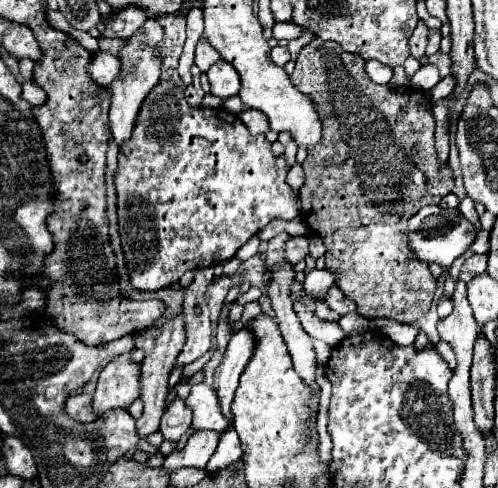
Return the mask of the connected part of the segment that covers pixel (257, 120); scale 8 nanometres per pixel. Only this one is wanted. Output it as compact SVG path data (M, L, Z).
M245 109L239 113L239 119L247 125L247 129L251 129L253 135L259 135L259 133L265 133L269 129L269 121L265 117L265 113L261 111L255 111L255 109Z

